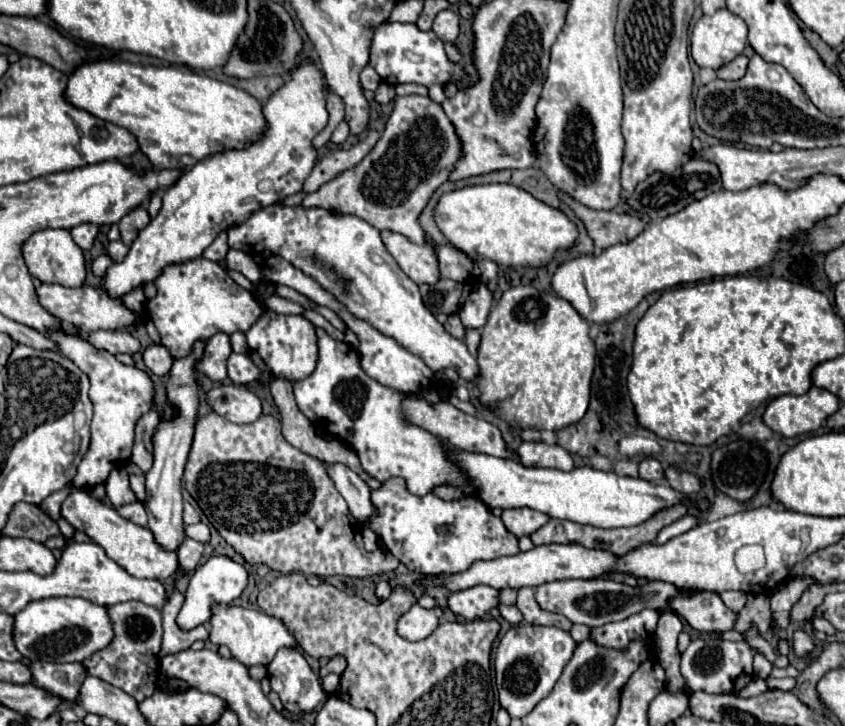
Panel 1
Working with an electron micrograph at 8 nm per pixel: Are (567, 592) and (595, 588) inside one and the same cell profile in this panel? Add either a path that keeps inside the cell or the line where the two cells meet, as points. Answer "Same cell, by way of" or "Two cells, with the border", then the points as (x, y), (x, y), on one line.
Same cell, by way of (581, 585)

